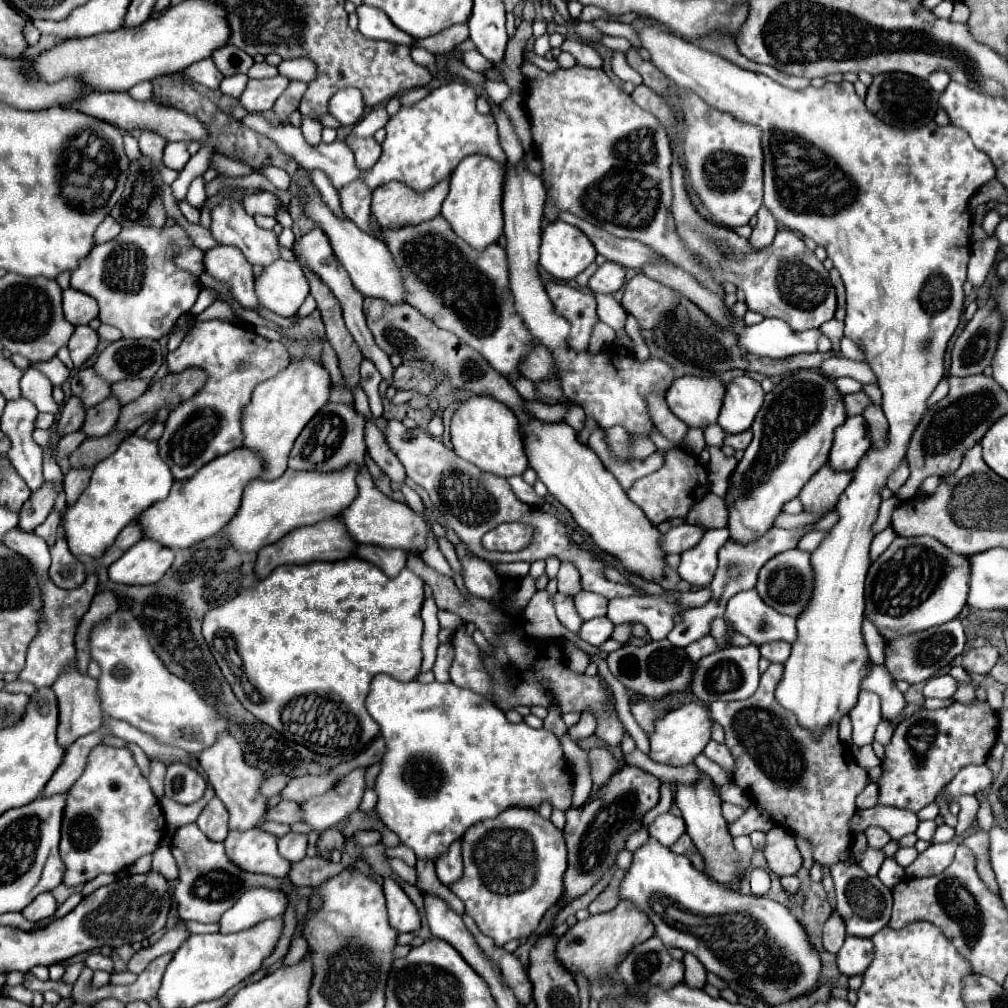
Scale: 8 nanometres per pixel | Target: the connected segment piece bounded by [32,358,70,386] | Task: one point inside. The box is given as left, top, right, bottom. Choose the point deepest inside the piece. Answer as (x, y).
(56, 371)

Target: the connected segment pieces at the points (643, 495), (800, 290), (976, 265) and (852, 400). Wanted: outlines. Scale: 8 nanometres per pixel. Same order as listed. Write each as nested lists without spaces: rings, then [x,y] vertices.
[[[672,448],[666,452],[664,466],[656,470],[654,474],[644,476],[638,482],[634,482],[634,486],[626,494],[634,504],[638,504],[644,510],[648,520],[654,526],[658,526],[660,522],[670,520],[670,518],[686,518],[688,510],[696,502],[700,502],[708,492],[710,492],[710,480],[708,480],[706,468],[698,464],[694,460],[694,454],[690,454],[688,450]]]
[[[676,160],[672,164],[672,188],[674,188],[672,214],[680,238],[714,274],[718,284],[732,282],[734,286],[740,286],[744,290],[746,304],[750,310],[760,312],[766,318],[782,318],[794,332],[820,328],[820,324],[834,318],[836,292],[830,282],[828,270],[814,256],[814,252],[802,242],[802,238],[796,236],[796,232],[792,230],[778,232],[774,242],[760,252],[730,250],[730,230],[702,220],[698,212],[692,208],[684,190],[684,172]]]
[[[988,236],[982,242],[972,244],[972,256],[970,256],[970,264],[968,264],[968,280],[972,282],[972,286],[978,288],[986,280],[994,260],[996,260],[998,248],[1000,248],[1000,242],[996,236]]]
[[[864,392],[846,394],[842,400],[844,400],[844,406],[846,406],[846,416],[860,414],[862,412],[862,406],[866,406],[866,402],[870,402],[870,398]]]

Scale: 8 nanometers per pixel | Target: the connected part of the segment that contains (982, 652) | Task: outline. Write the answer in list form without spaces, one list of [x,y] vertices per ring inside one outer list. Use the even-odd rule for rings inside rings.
[[[982,646],[982,648],[972,648],[968,654],[964,654],[962,668],[966,672],[976,672],[976,674],[988,674],[992,666],[998,660],[998,648],[996,646]]]

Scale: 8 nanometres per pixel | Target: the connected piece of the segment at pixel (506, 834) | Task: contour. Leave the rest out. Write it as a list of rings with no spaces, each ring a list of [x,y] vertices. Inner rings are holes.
[[[510,806],[496,818],[488,818],[476,826],[470,826],[462,840],[464,874],[448,888],[466,904],[466,914],[478,924],[482,934],[494,940],[496,946],[534,934],[544,912],[556,904],[564,892],[564,872],[568,864],[562,830],[558,830],[550,820],[542,818],[534,808]]]

